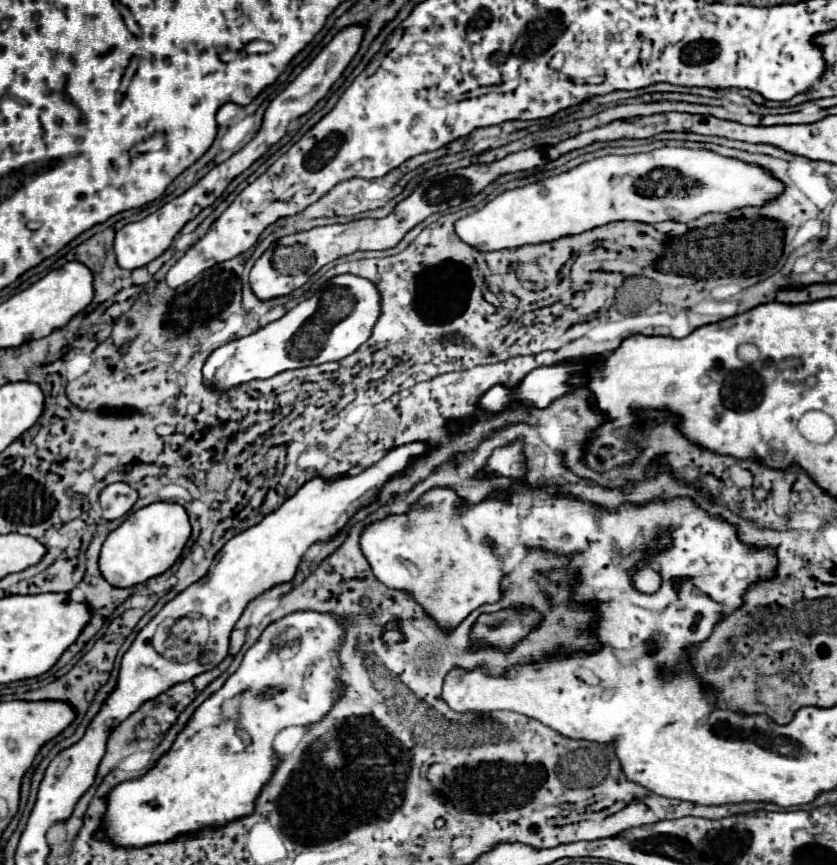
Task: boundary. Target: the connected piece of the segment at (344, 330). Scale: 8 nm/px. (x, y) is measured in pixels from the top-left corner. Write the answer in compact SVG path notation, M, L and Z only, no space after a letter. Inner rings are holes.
M356 274L334 276L314 296L302 300L280 320L216 348L204 364L204 382L218 390L228 390L250 380L272 378L284 370L338 362L354 354L372 336L380 314L382 300L374 282Z

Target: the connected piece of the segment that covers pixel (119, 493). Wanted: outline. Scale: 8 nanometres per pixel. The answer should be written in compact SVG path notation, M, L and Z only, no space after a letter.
M126 482L110 484L100 494L100 506L106 520L122 518L138 500L138 492L130 488Z

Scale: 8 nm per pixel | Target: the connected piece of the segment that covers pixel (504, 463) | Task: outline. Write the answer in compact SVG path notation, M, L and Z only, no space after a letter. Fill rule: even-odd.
M514 442L512 446L498 448L494 450L492 458L488 460L488 470L494 474L510 476L510 478L520 478L524 476L524 444Z

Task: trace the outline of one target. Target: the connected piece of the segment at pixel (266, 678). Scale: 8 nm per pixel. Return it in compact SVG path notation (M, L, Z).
M296 612L272 622L262 632L260 640L244 654L240 668L194 712L170 752L166 752L140 780L118 784L112 790L106 812L108 836L120 846L146 846L198 830L194 826L220 826L250 814L252 802L256 800L256 794L260 794L260 786L268 782L276 766L276 754L272 752L274 736L290 724L306 726L318 722L332 708L334 696L342 692L336 668L328 654L338 646L342 636L344 624L318 612Z

